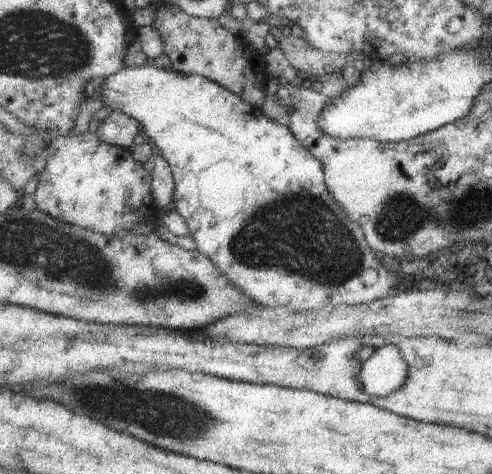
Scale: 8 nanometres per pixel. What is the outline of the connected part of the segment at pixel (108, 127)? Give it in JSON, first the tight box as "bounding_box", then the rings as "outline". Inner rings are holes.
{"bounding_box":[96,111,139,149],"outline":[[[113,111],[99,124],[96,133],[101,140],[128,149],[139,132],[139,126],[139,122],[128,114]]]}

